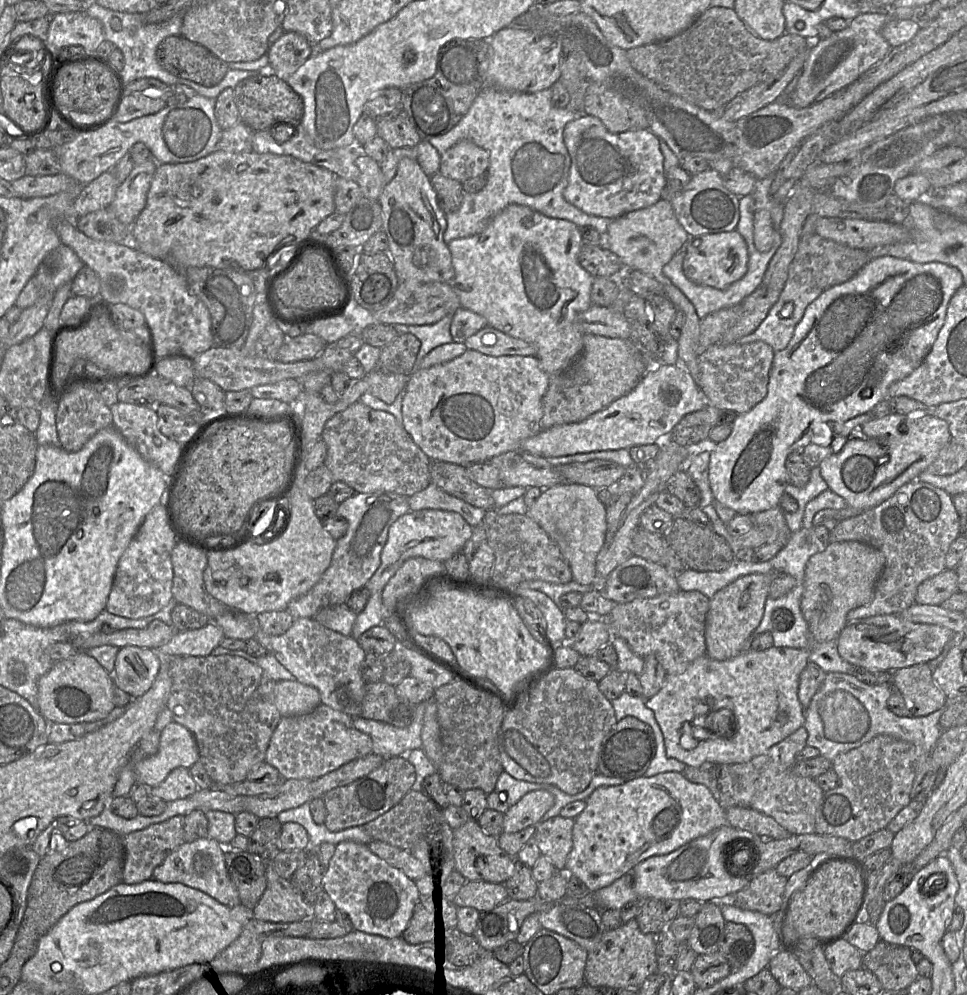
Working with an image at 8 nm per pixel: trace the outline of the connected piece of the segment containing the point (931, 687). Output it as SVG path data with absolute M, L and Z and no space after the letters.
M927 663L891 672L891 685L904 697L911 716L927 716L948 703L945 694L935 684L932 672Z

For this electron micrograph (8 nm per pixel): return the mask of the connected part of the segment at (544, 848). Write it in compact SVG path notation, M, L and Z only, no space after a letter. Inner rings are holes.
M560 815L536 825L533 837L541 855L548 858L557 871L564 871L567 857L572 849L573 825L574 819Z

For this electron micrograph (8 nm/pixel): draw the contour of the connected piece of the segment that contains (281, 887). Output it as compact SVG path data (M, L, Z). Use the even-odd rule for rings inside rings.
M265 860L267 886L258 902L252 908L252 917L267 922L291 923L313 919L313 908L295 889L290 879L282 877L274 868L273 860Z

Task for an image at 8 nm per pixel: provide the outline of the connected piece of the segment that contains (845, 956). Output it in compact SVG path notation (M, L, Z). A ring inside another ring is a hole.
M844 938L824 945L824 954L832 972L840 978L846 972L861 968L863 953Z

